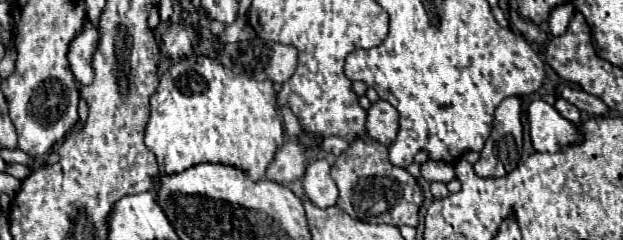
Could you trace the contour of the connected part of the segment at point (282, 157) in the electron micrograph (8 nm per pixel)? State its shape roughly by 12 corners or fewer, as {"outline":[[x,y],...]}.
{"outline":[[285,142],[267,178],[287,184],[305,174],[305,148]]}

